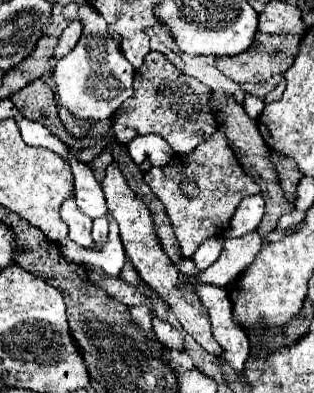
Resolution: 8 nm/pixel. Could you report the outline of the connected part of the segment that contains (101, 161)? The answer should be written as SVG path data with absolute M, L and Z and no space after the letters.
M103 151L103 153L101 153L97 159L93 159L93 161L89 163L89 167L93 169L93 173L95 173L97 181L103 181L105 167L107 167L111 161L113 161L113 155L111 155L111 151Z

